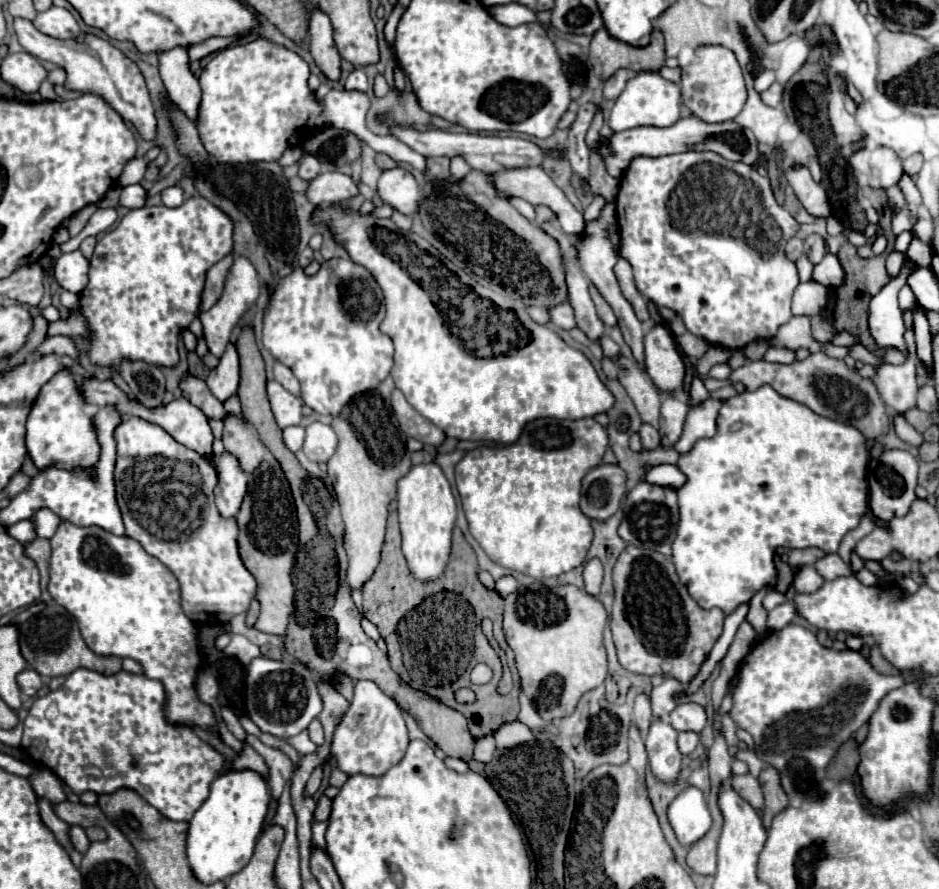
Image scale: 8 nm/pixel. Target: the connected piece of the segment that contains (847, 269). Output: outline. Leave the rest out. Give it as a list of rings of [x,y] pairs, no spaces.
[[[840,246],[840,250],[838,250],[836,256],[838,256],[840,266],[844,268],[844,284],[832,290],[832,296],[834,296],[834,300],[836,300],[838,314],[840,314],[840,316],[838,316],[838,322],[840,322],[840,324],[836,326],[836,330],[852,332],[864,348],[868,348],[870,352],[874,352],[878,346],[876,346],[874,338],[872,338],[870,332],[868,332],[868,302],[870,302],[872,296],[876,296],[876,294],[880,292],[880,288],[882,288],[884,284],[890,282],[890,276],[888,276],[886,266],[884,266],[886,254],[874,256],[874,258],[866,258],[866,260],[864,260],[864,258],[848,258],[846,246]]]

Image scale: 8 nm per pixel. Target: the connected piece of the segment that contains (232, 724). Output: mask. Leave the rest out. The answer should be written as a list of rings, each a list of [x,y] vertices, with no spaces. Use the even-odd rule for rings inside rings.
[[[222,708],[220,710],[220,716],[222,716],[222,720],[226,722],[226,726],[228,726],[228,730],[238,738],[238,740],[242,740],[244,742],[244,738],[246,738],[246,732],[244,732],[244,728],[242,728],[242,724],[240,724],[240,720],[238,720],[238,716],[230,710],[230,708]]]

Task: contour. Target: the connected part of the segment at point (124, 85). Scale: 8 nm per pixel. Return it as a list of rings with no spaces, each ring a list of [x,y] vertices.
[[[24,18],[14,20],[14,30],[16,30],[20,46],[26,52],[66,70],[66,82],[64,82],[66,90],[74,90],[82,94],[96,94],[104,98],[104,102],[108,102],[120,114],[122,120],[136,126],[142,140],[156,138],[156,114],[154,114],[154,104],[150,100],[144,76],[124,52],[114,48],[108,40],[102,40],[94,34],[84,34],[84,32],[80,32],[80,36],[70,38],[70,40],[50,38],[42,34],[40,30],[36,30],[34,24]]]

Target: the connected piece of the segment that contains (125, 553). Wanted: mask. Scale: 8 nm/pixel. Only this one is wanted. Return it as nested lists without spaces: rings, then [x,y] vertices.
[[[60,522],[56,534],[50,538],[50,550],[48,592],[56,604],[66,608],[76,618],[88,648],[100,656],[132,658],[142,666],[146,678],[160,680],[166,690],[164,716],[168,724],[188,728],[198,726],[218,734],[218,718],[212,706],[202,702],[196,692],[196,676],[200,668],[196,626],[180,608],[180,586],[176,576],[154,556],[146,554],[136,540],[110,534],[96,526],[78,528],[70,522]]]

